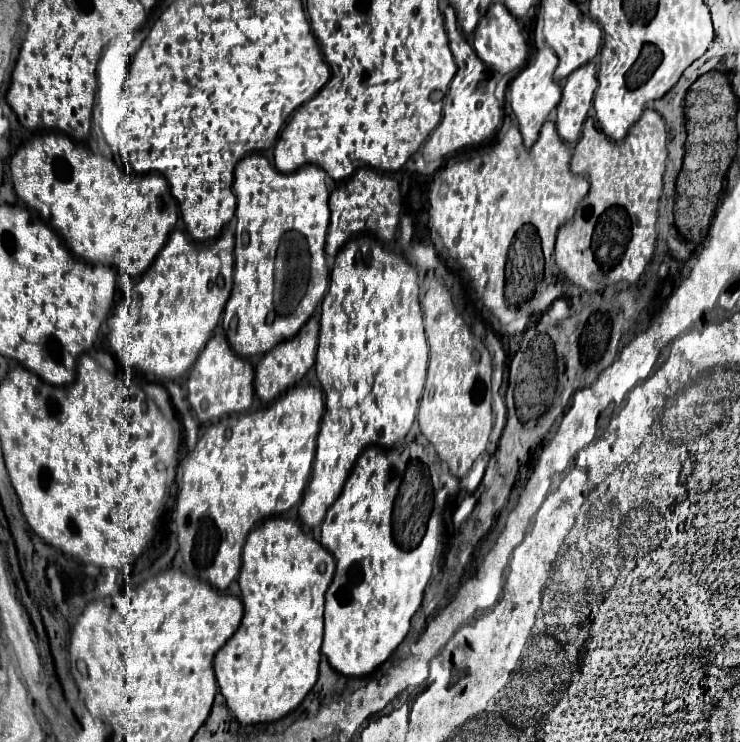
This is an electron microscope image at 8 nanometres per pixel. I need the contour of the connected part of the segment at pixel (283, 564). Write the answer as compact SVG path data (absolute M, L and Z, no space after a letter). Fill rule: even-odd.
M267 518L247 536L239 574L245 614L233 638L215 654L213 666L219 690L241 724L283 718L317 682L323 596L333 572L333 556L299 520Z

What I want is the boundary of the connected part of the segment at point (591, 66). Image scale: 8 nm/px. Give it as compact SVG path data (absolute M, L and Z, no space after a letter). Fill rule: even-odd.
M587 62L587 66L573 70L563 84L563 96L557 106L555 126L565 142L575 142L581 136L581 128L593 104L593 94L597 88L595 74L595 62Z

